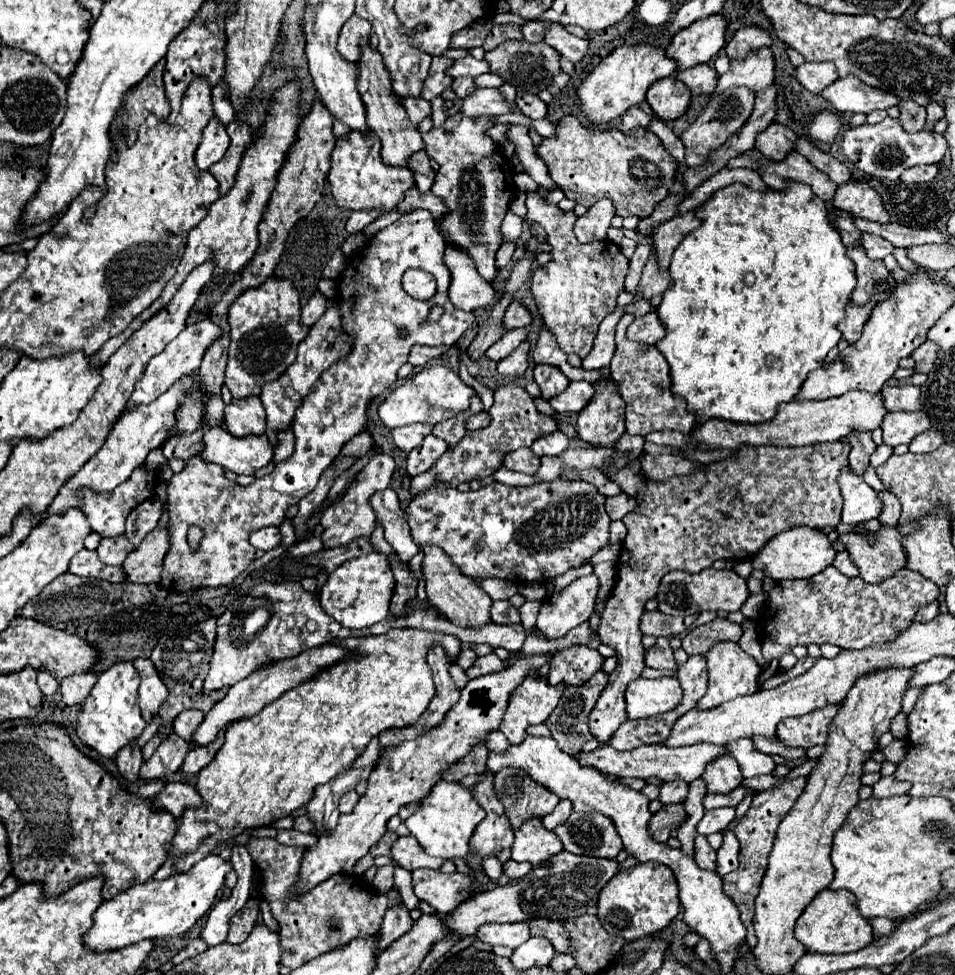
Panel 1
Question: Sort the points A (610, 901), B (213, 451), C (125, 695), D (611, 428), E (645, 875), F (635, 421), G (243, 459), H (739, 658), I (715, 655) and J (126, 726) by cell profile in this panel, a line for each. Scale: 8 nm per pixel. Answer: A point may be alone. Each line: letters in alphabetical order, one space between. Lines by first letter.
A E
B G
C J
D
F
H I

